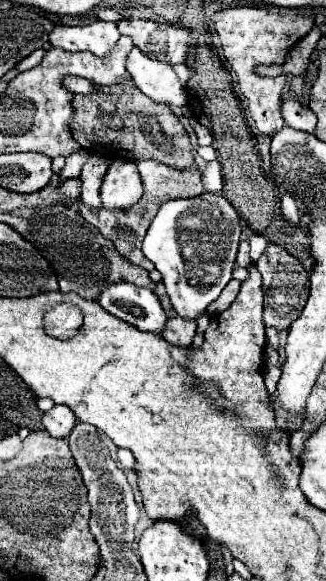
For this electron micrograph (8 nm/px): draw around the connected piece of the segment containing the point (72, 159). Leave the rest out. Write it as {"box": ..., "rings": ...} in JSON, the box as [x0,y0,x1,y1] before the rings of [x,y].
{"box":[59,152,87,182],"rings":[[[79,152],[79,154],[67,156],[67,158],[65,158],[65,166],[63,166],[63,170],[59,172],[59,180],[65,182],[65,180],[69,180],[70,178],[79,178],[85,160],[87,160],[87,154],[85,154],[85,152],[83,152],[83,154]]]}

